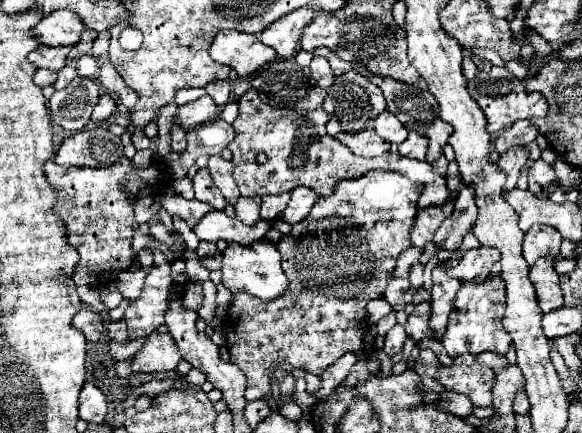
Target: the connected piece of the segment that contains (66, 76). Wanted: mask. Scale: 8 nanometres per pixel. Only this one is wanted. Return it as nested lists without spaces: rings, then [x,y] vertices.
[[[67,64],[67,66],[61,68],[57,74],[59,74],[59,76],[57,76],[57,82],[53,84],[53,88],[55,88],[55,90],[61,90],[61,88],[65,88],[65,86],[77,76],[77,70],[75,70],[71,64]]]

